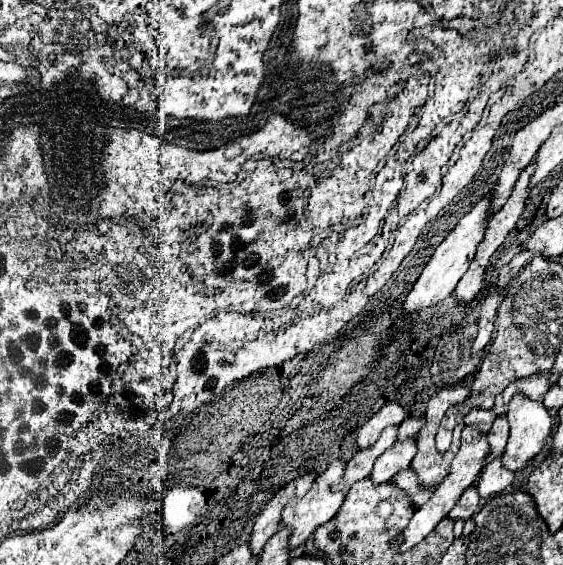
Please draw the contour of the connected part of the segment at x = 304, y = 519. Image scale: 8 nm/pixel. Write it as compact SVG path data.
M337 459L327 471L323 471L323 473L317 477L313 489L311 489L307 495L303 495L303 497L293 497L293 499L285 505L285 509L283 509L283 525L293 527L293 535L291 535L291 539L289 539L289 547L291 547L291 549L303 545L303 543L307 541L307 537L309 537L317 527L321 527L323 523L327 523L327 521L339 511L339 507L341 507L343 501L345 501L345 493L339 493L339 491L333 493L333 491L331 491L331 485L341 479L343 471L345 471L345 461Z

